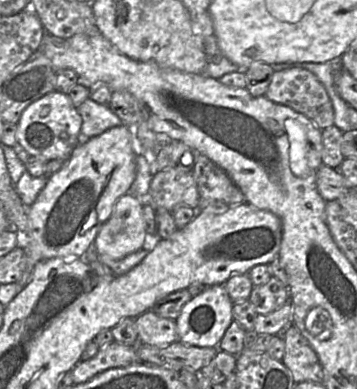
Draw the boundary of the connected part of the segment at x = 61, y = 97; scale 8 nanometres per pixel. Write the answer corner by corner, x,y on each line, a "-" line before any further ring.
52,91
31,103
17,124
16,147
43,161
63,159
80,143
82,118
67,94

